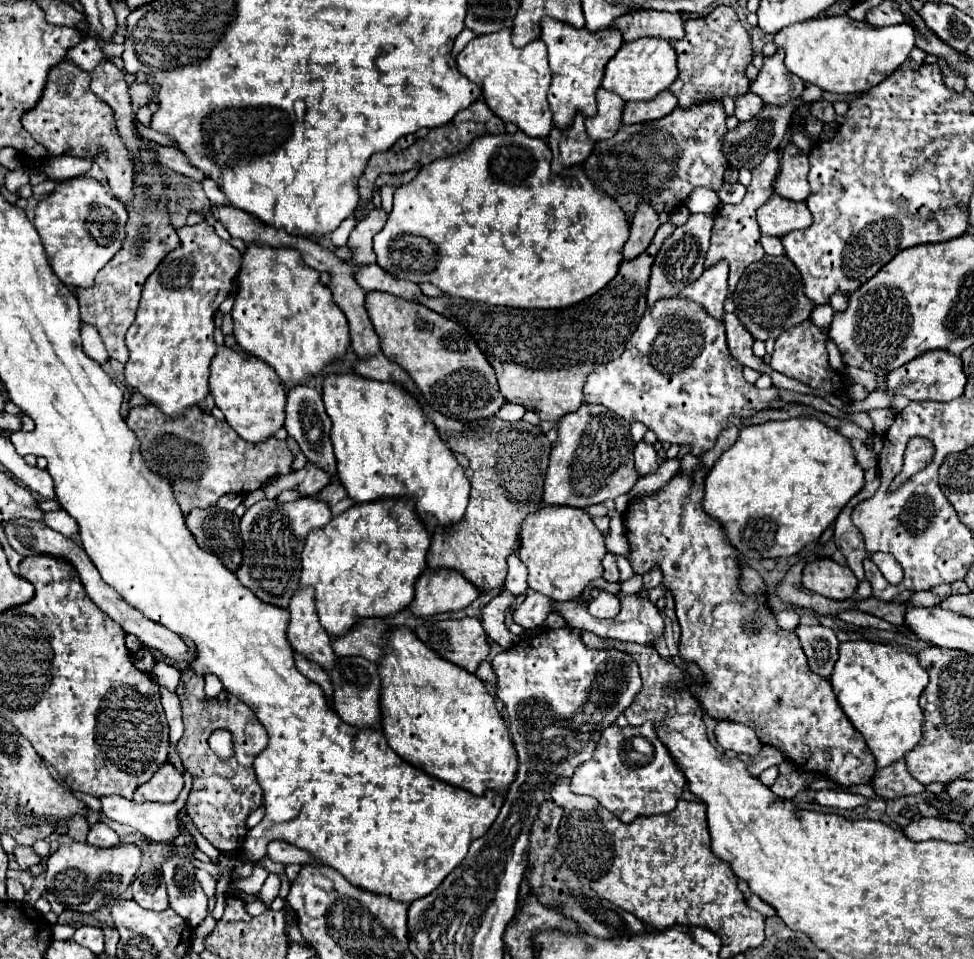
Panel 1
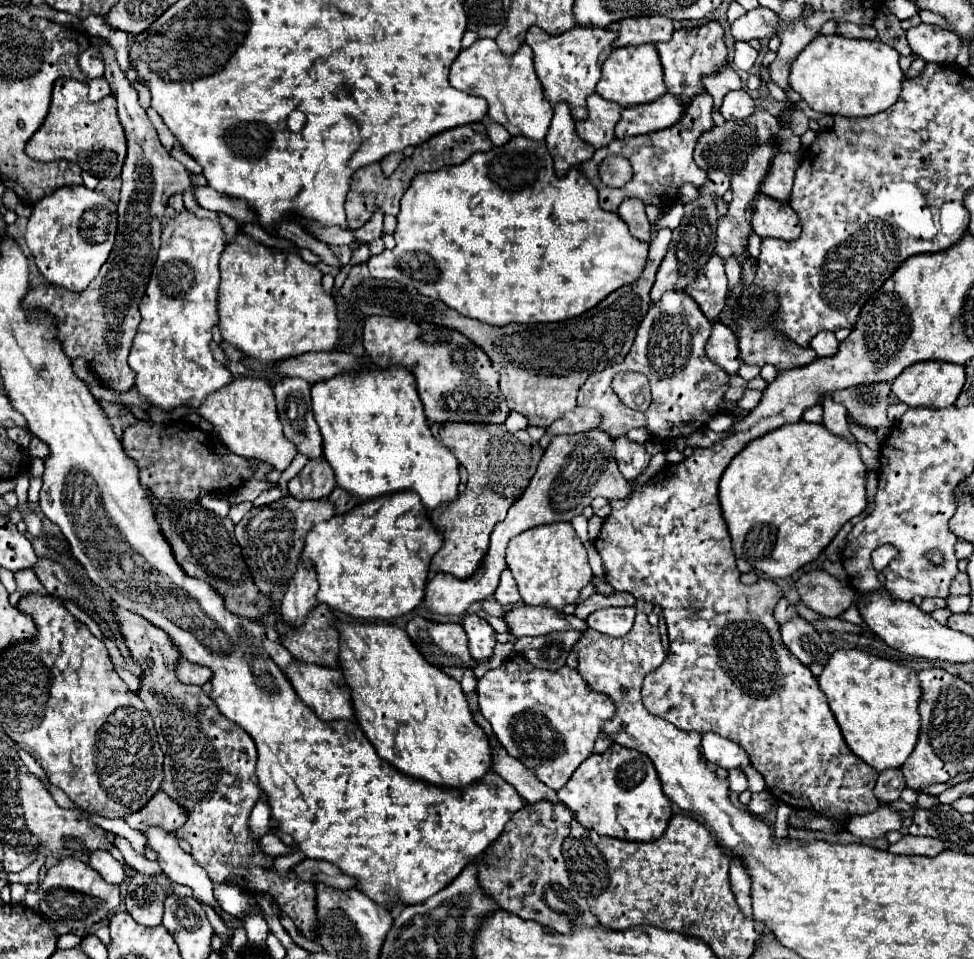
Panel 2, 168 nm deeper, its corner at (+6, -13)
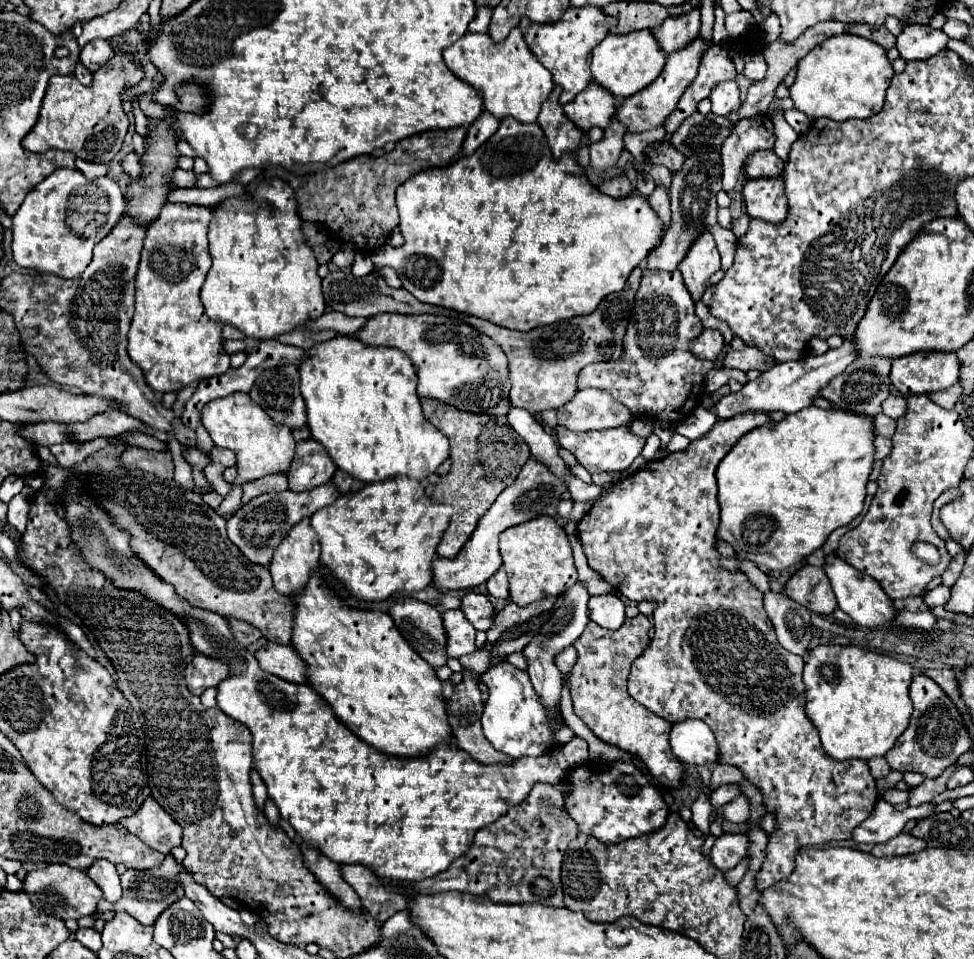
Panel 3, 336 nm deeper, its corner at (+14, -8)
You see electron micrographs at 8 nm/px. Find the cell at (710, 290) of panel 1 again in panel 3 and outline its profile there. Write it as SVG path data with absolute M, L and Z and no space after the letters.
M702 233L702 237L694 241L690 253L686 253L678 269L684 277L684 283L692 299L698 301L708 287L708 277L720 269L720 255L710 233Z

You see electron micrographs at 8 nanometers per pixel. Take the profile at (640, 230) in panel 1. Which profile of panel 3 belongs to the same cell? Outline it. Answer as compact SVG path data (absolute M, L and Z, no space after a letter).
M622 173L622 175L612 177L610 181L604 181L602 185L598 185L598 189L600 189L602 193L618 199L618 197L624 197L624 195L628 195L628 193L632 191L632 183L630 183L628 177Z

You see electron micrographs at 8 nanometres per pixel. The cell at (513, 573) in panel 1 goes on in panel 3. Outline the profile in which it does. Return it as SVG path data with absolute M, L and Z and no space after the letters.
M502 567L486 581L486 589L496 599L508 599L508 577Z

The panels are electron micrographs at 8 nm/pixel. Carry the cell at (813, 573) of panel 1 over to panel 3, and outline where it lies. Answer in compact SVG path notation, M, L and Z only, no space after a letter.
M804 565L798 569L784 585L784 593L820 615L832 615L836 609L836 597L822 567Z

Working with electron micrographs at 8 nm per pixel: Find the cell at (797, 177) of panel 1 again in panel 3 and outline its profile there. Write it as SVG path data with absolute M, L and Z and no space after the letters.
M758 151L752 153L750 159L746 159L746 177L778 177L782 175L784 163L772 153L772 151Z

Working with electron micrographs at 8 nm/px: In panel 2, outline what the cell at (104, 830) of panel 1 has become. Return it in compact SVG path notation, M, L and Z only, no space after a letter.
M96 850L96 854L90 854L88 864L102 874L102 878L110 884L122 884L124 880L124 868L122 864L106 850Z

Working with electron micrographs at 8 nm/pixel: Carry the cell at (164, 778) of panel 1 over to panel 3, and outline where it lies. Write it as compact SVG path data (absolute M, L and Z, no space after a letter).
M148 797L132 817L122 819L120 823L148 847L164 855L168 855L172 847L182 843L180 825L152 797Z

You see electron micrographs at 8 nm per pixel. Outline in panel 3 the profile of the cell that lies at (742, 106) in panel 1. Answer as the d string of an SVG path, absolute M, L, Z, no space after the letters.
M722 81L718 85L714 85L712 93L710 93L710 101L712 101L712 113L714 115L726 115L734 109L740 107L740 91L736 81Z

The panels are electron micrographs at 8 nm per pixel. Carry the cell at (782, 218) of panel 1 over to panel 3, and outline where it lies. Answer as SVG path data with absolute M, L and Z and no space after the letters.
M758 177L748 179L742 189L746 211L754 219L780 223L788 215L788 201L784 195L784 179L780 177Z

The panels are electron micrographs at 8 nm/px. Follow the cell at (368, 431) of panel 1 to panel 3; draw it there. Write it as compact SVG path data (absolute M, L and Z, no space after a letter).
M336 335L330 341L314 343L306 351L306 361L298 365L300 391L306 401L306 423L312 437L324 445L338 469L360 481L374 483L394 475L426 479L448 459L448 439L424 419L416 395L416 371L406 353L394 347L372 347L358 337Z

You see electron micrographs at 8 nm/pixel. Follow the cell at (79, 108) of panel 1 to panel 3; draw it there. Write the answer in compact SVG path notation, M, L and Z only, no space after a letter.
M124 53L110 57L110 61L94 73L90 87L82 87L74 75L50 77L38 123L22 141L24 149L32 153L62 149L74 155L116 155L130 125L126 111L122 109L120 95L142 79L144 69L134 61L132 55Z

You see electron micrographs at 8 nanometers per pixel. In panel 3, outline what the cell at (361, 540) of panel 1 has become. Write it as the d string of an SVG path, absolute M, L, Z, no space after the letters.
M394 477L394 481L378 481L378 485L366 485L362 487L360 491L354 491L354 493L346 493L346 495L340 495L332 505L328 505L326 509L320 509L318 513L314 513L312 517L312 529L318 533L320 537L320 545L322 545L322 563L346 585L346 589L358 597L360 601L384 601L388 599L394 591L408 591L408 593L414 593L414 591L422 591L426 589L430 583L432 583L432 561L434 561L434 555L436 555L436 547L442 539L442 533L446 531L448 523L450 523L450 517L452 517L452 507L444 501L434 501L430 499L426 493L424 493L424 487L418 483L418 481L410 481L410 477Z

